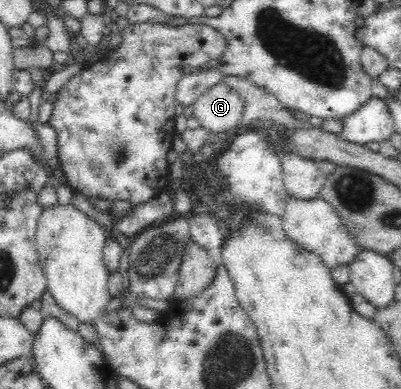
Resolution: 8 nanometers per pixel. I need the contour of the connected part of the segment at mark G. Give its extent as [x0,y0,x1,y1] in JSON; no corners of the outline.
[192,82,244,134]

